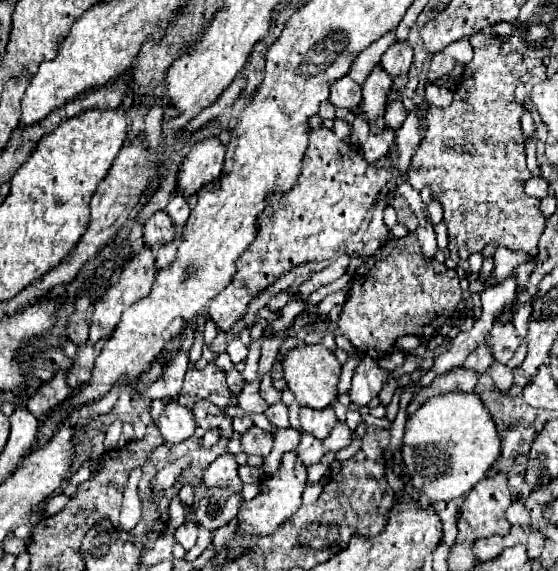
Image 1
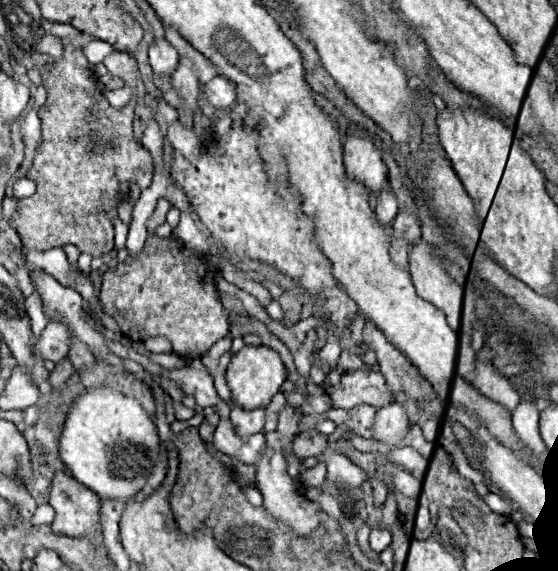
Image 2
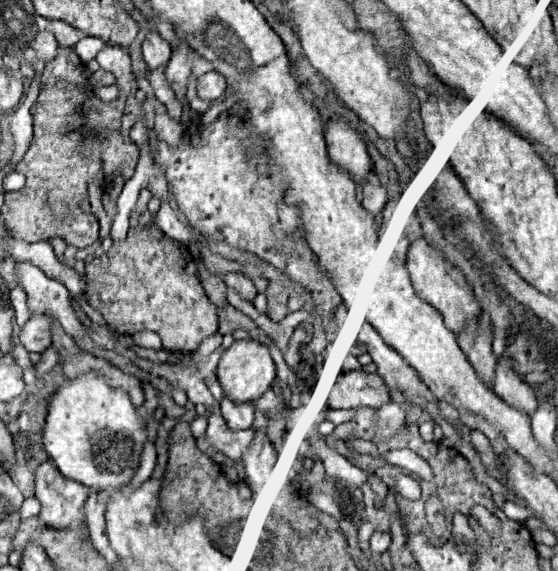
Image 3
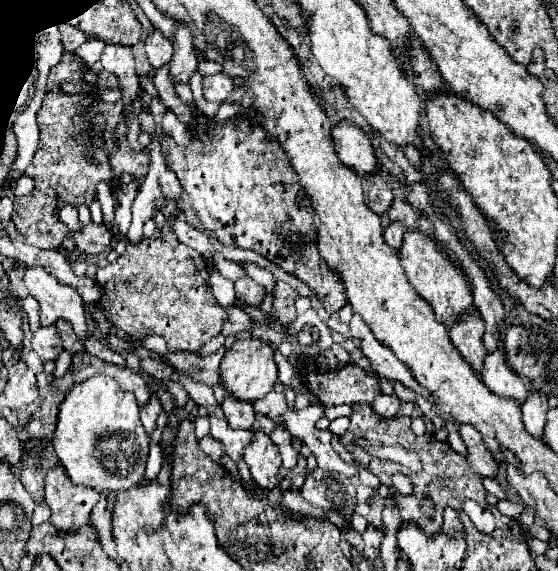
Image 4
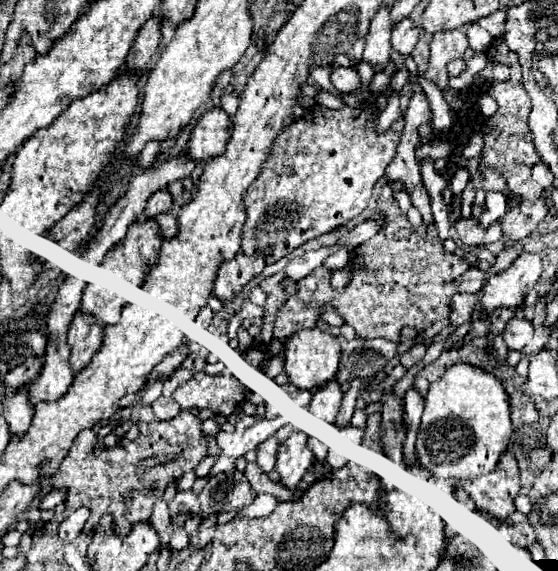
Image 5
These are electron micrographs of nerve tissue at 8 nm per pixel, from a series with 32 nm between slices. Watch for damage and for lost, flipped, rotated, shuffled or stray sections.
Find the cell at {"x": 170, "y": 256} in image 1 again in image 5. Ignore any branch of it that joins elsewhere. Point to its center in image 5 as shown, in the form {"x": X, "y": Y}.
{"x": 167, "y": 222}

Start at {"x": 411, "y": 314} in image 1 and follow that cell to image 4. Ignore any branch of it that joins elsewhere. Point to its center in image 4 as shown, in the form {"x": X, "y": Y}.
{"x": 161, "y": 287}

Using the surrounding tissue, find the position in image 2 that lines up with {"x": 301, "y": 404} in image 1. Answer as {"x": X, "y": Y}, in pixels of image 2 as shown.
{"x": 264, "y": 407}

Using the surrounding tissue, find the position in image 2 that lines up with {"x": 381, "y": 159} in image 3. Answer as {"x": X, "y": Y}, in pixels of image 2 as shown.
{"x": 396, "y": 165}

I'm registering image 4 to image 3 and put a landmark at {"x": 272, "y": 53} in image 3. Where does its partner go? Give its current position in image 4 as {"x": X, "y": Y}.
{"x": 278, "y": 57}

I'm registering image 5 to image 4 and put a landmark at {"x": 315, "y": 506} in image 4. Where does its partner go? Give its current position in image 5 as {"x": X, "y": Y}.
{"x": 238, "y": 512}

